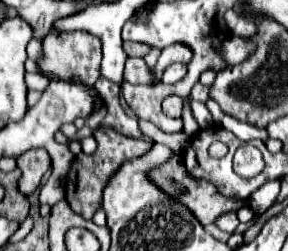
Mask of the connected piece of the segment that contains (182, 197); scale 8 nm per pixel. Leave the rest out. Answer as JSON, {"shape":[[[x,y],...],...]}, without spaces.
{"shape":[[[174,155],[168,163],[164,163],[164,165],[158,167],[158,169],[154,169],[152,173],[154,173],[154,175],[152,175],[152,181],[154,181],[156,185],[160,185],[160,189],[166,191],[170,197],[174,197],[174,199],[178,199],[180,203],[184,203],[184,205],[196,215],[196,219],[198,219],[202,225],[214,223],[216,217],[220,217],[222,213],[226,213],[226,211],[238,211],[240,207],[244,207],[244,205],[250,203],[250,201],[238,201],[238,199],[232,199],[232,197],[224,197],[224,195],[220,195],[220,193],[214,189],[212,183],[190,177],[188,171],[186,171],[186,167],[184,167],[184,163],[182,163],[182,157],[180,157],[180,155]]]}

